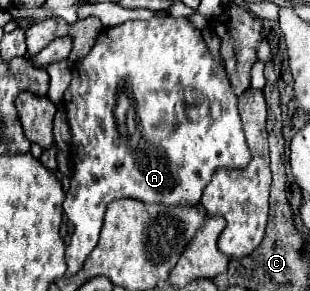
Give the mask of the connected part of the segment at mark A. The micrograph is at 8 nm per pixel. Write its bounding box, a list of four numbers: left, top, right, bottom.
[63,17,251,275]

